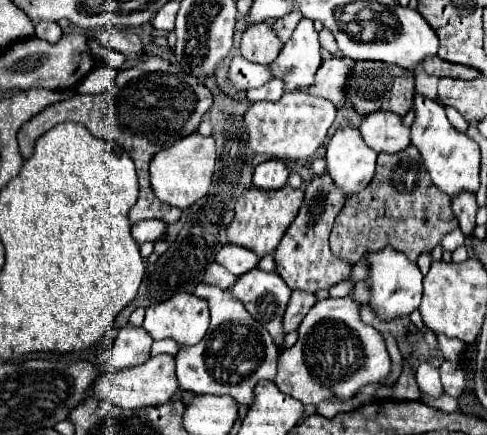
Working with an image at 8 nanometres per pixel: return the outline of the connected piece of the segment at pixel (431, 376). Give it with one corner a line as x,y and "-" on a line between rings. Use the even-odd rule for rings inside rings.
421,363
415,371
415,377
417,377
417,383
421,387
423,393
431,395
431,397
441,397
443,395
443,387
441,387
441,381
439,381
439,369
431,363

